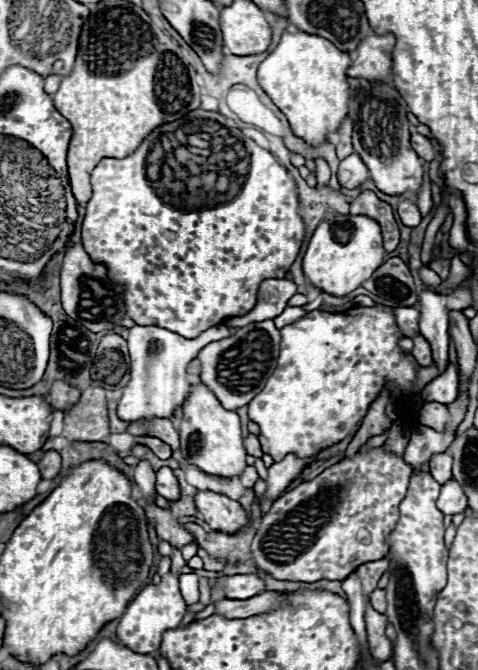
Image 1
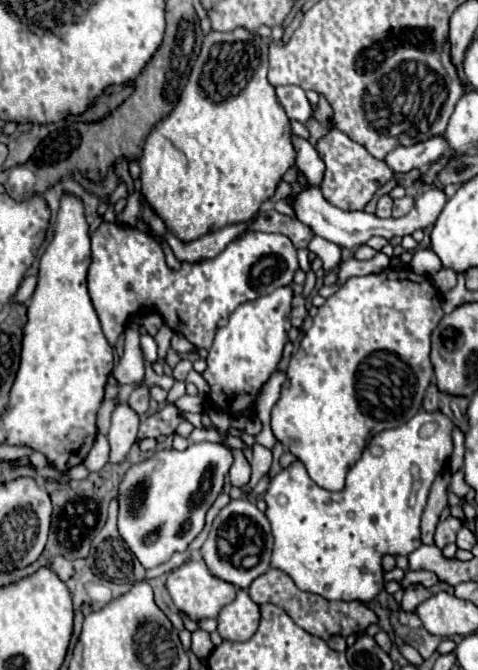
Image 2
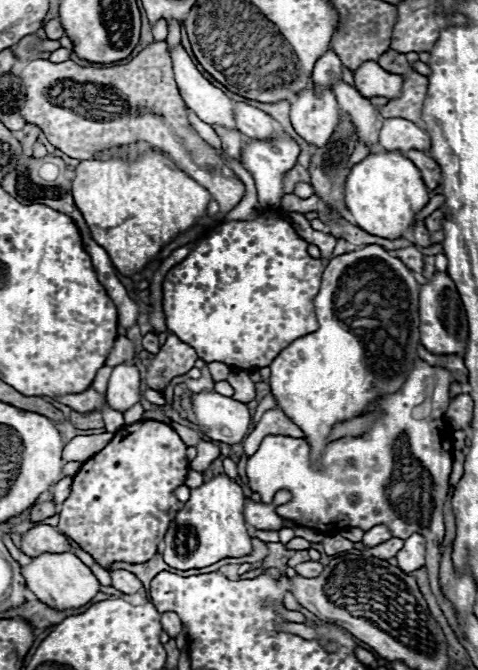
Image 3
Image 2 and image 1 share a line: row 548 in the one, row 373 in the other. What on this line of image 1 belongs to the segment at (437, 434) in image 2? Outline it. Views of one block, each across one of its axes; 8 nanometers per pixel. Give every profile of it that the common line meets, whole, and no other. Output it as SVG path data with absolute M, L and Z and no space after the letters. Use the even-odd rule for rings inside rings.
M374 306L374 308L350 308L346 312L338 312L338 314L328 314L328 312L320 312L320 310L314 310L314 312L308 312L308 316L304 316L302 320L290 324L290 326L284 326L282 330L282 342L280 342L280 356L278 356L278 366L274 370L274 374L268 378L266 386L262 392L258 392L250 404L248 404L248 416L252 422L256 422L260 426L260 444L262 444L262 452L270 454L274 460L282 460L288 452L296 452L298 456L312 456L316 454L318 450L324 450L336 442L340 442L342 438L348 436L348 432L354 430L354 426L358 422L362 422L362 418L366 416L370 404L376 400L376 396L380 394L382 386L386 384L390 390L396 390L400 388L402 396L408 394L408 388L412 386L412 380L416 378L416 368L414 368L414 358L410 354L404 354L398 346L398 338L402 338L404 334L400 332L400 328L396 326L394 322L394 316L390 312L390 308L382 308L382 306Z

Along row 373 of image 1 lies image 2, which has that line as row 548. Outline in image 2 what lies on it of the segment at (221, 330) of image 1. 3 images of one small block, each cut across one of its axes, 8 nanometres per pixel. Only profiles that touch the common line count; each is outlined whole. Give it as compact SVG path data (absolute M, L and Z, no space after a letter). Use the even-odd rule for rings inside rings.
M200 442L190 444L184 452L174 448L154 452L126 472L118 494L118 530L144 568L168 562L174 552L184 552L200 534L206 510L222 492L224 474L228 474L232 462L234 454L230 448L216 442Z

